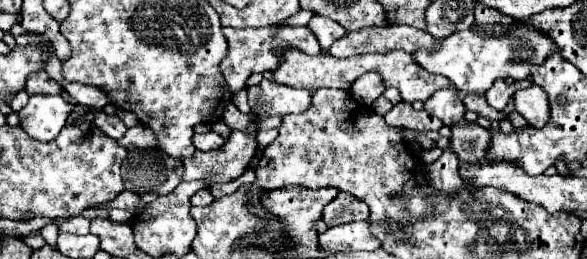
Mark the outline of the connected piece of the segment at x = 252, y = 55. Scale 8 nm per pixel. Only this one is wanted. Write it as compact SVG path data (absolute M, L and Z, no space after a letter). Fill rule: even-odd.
M266 26L266 28L222 28L226 40L228 40L228 56L220 62L220 72L226 78L226 84L232 94L238 94L246 88L246 80L254 72L266 72L276 70L278 56L274 50L290 50L296 48L304 54L320 54L320 44L316 36L306 26Z

